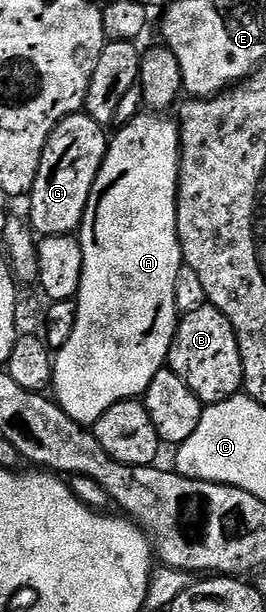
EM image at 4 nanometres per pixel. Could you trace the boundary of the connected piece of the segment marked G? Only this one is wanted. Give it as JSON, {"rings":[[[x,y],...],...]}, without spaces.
{"rings":[[[84,112],[67,116],[53,129],[43,148],[39,172],[27,198],[27,218],[38,235],[76,235],[80,231],[83,212],[91,196],[91,188],[99,176],[99,168],[109,151],[110,141],[106,127],[95,124],[95,120],[91,120],[91,116]]]}

